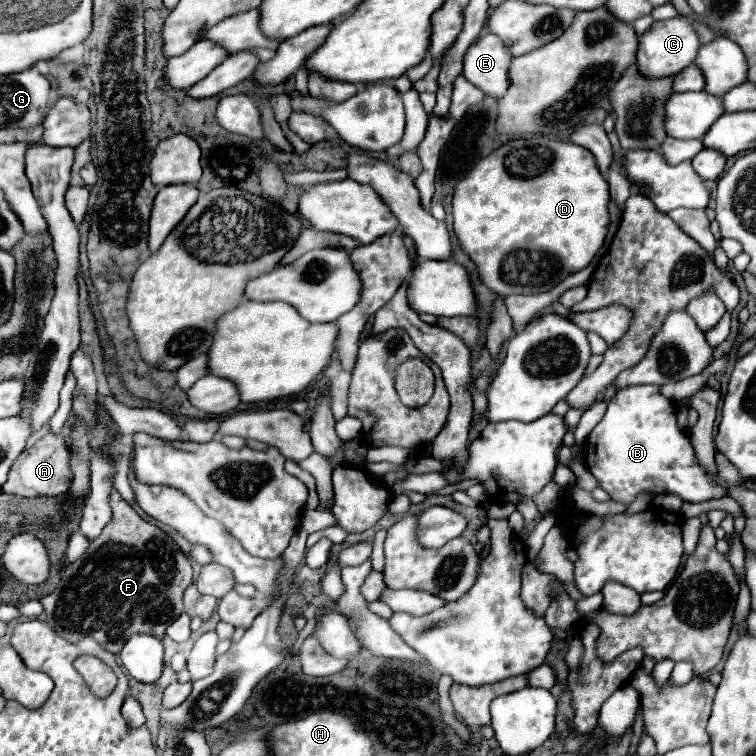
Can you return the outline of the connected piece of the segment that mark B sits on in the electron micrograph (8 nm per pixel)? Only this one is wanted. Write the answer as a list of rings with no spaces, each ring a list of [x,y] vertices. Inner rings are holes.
[[[659,386],[626,387],[618,392],[617,398],[619,400],[614,400],[614,397],[610,400],[602,420],[591,432],[591,438],[587,438],[585,442],[585,466],[599,480],[599,486],[605,492],[609,492],[615,502],[631,504],[639,492],[651,494],[671,492],[681,496],[685,502],[703,502],[727,494],[717,484],[711,484],[711,478],[695,460],[695,452],[691,448],[687,432],[677,428],[677,404],[673,400],[667,400],[659,392]]]

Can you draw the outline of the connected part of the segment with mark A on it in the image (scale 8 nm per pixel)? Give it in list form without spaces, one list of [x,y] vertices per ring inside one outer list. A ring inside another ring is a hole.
[[[55,434],[43,436],[35,446],[23,450],[9,470],[9,478],[1,492],[17,496],[61,496],[69,490],[71,470],[69,470],[69,448],[63,438]]]

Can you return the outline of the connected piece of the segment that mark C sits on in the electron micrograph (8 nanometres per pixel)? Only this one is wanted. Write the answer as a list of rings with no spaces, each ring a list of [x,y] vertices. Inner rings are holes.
[[[683,16],[653,22],[653,26],[643,36],[639,36],[639,48],[637,48],[637,56],[635,56],[637,72],[643,78],[651,78],[651,80],[675,76],[677,72],[681,72],[683,68],[687,68],[693,62],[699,46],[701,46],[701,42],[699,42],[695,30]]]

